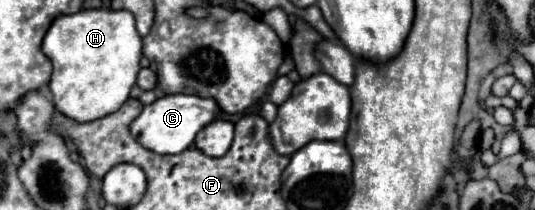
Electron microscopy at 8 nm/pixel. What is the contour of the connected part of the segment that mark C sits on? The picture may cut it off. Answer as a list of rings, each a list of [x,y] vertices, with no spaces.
[[[171,94],[171,96],[163,96],[155,100],[153,104],[145,106],[141,116],[133,120],[131,134],[141,146],[145,146],[151,152],[179,154],[187,150],[193,144],[197,132],[205,128],[207,124],[215,122],[219,114],[221,114],[221,108],[215,102],[215,98],[201,98],[201,96],[191,96],[191,94]]]

